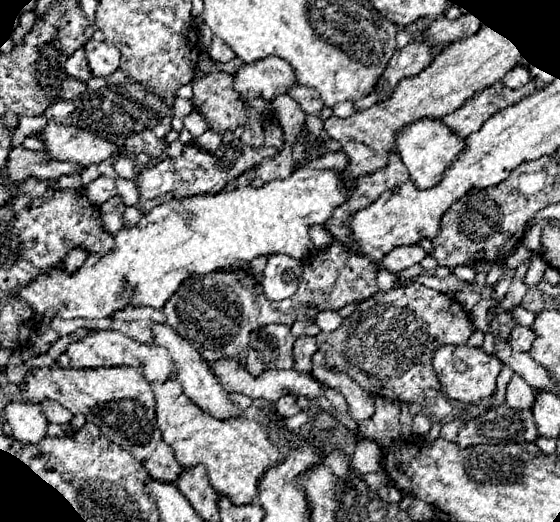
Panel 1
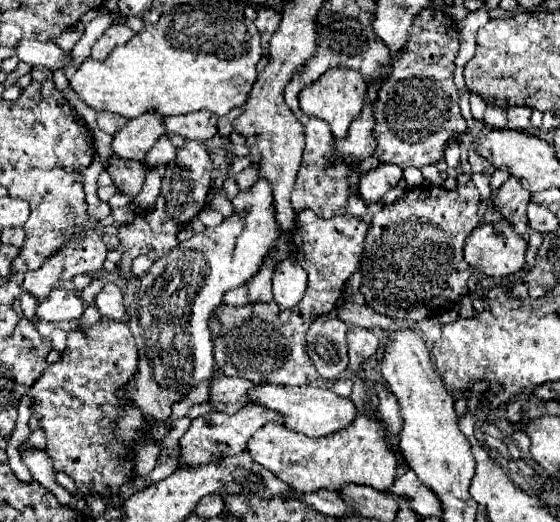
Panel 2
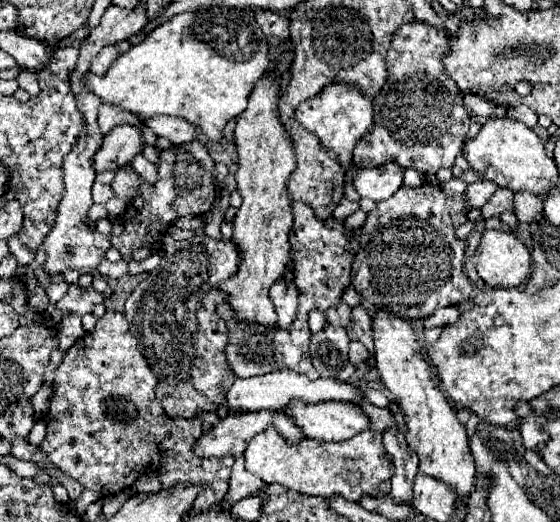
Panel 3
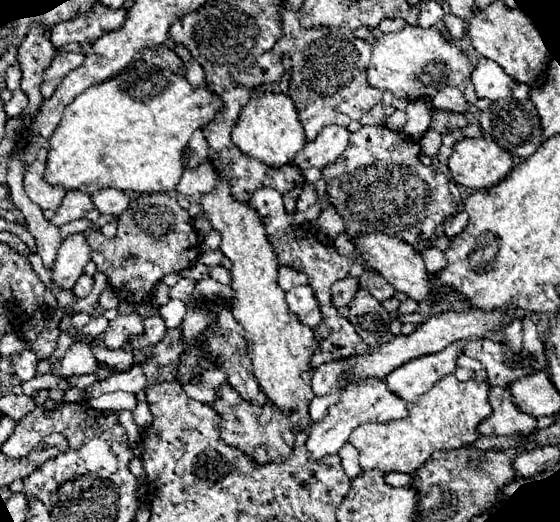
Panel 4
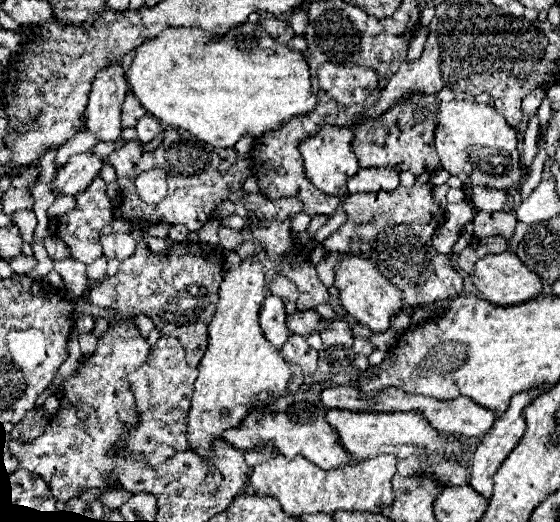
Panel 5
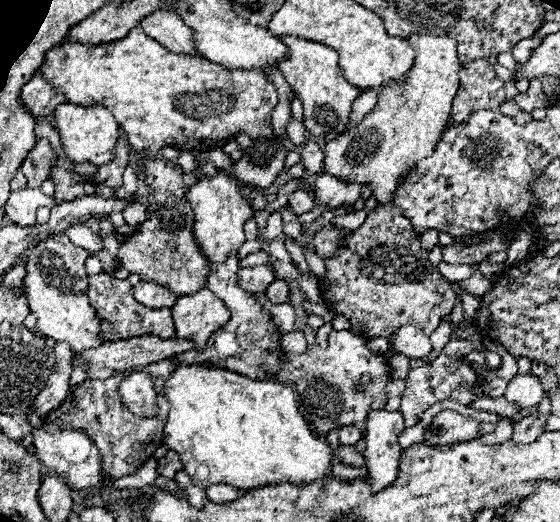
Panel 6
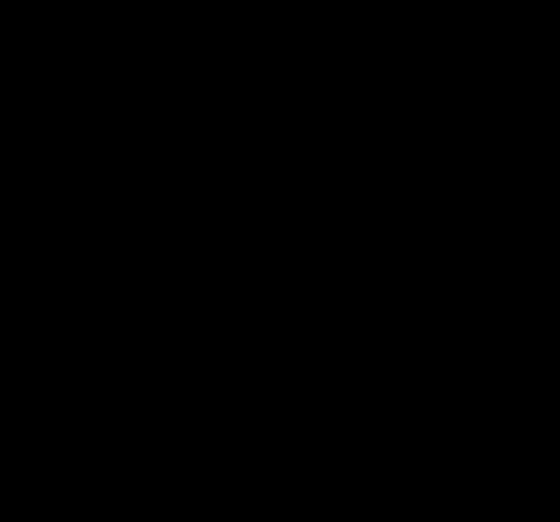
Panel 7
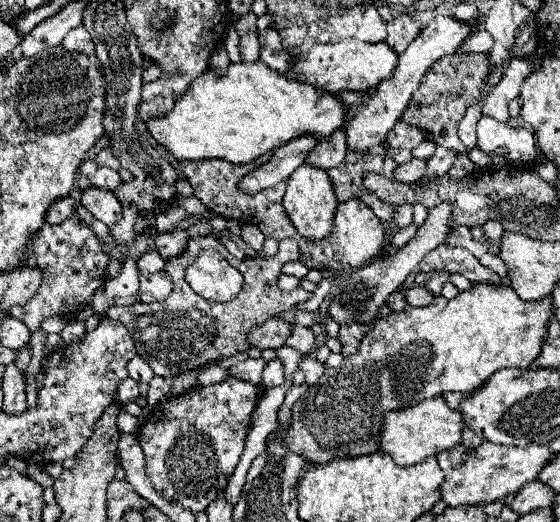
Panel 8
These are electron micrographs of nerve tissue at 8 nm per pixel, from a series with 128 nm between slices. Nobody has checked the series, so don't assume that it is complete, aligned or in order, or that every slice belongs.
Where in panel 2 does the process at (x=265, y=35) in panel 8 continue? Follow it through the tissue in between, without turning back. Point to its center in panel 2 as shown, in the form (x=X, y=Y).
(x=373, y=186)

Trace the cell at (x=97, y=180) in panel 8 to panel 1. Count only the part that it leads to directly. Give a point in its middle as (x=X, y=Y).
(x=309, y=102)

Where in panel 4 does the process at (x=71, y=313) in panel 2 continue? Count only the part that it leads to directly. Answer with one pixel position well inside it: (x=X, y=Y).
(x=133, y=380)

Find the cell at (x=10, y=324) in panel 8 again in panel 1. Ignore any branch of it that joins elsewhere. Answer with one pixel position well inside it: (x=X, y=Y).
(x=103, y=58)

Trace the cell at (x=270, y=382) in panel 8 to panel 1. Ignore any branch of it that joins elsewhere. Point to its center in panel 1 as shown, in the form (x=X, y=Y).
(x=282, y=276)

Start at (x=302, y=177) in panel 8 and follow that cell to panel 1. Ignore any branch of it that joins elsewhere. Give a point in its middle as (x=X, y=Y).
(x=427, y=149)

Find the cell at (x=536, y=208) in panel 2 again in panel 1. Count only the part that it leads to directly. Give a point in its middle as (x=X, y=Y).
(x=519, y=394)

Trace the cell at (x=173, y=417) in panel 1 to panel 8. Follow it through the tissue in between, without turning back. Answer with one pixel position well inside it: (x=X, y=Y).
(x=370, y=491)

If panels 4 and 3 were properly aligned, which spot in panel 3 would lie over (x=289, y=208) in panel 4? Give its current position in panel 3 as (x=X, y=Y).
(x=313, y=219)

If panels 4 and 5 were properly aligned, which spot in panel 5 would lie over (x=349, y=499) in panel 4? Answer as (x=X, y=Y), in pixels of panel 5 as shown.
(x=228, y=503)

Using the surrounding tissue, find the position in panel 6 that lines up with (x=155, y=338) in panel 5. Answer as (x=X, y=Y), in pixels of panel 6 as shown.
(x=426, y=247)

